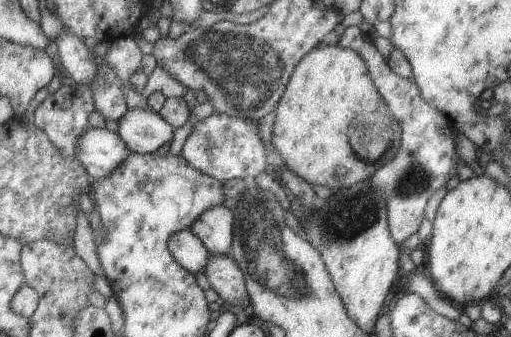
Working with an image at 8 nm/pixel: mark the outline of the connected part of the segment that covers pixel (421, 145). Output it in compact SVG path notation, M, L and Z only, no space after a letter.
M349 26L337 36L335 45L352 50L362 58L374 87L401 127L398 151L368 179L374 188L385 194L390 237L400 246L409 235L417 233L423 220L424 205L432 197L432 193L456 175L456 163L462 160L456 153L456 145L452 140L453 123L422 99L413 81L392 72L386 64L387 58L375 48L369 33L364 33L358 26Z

